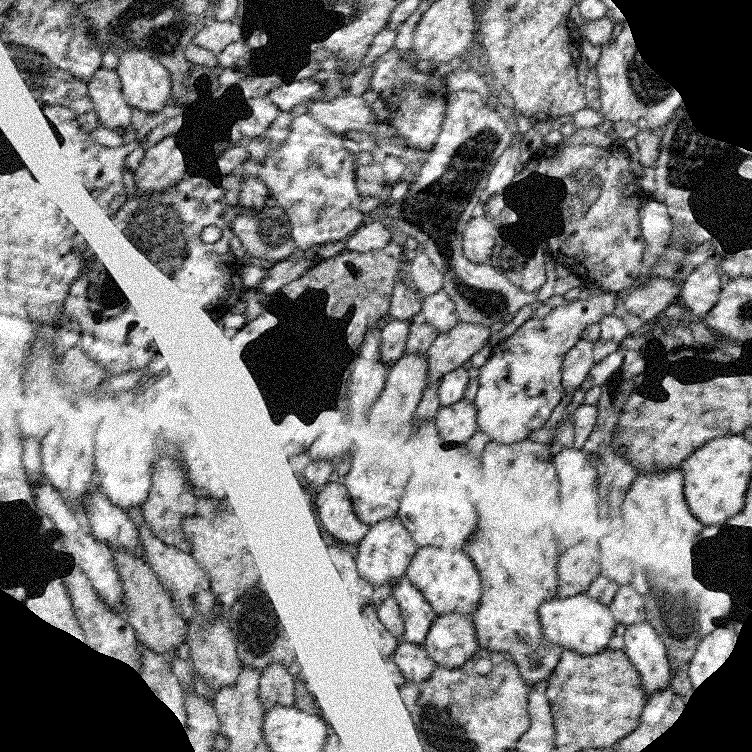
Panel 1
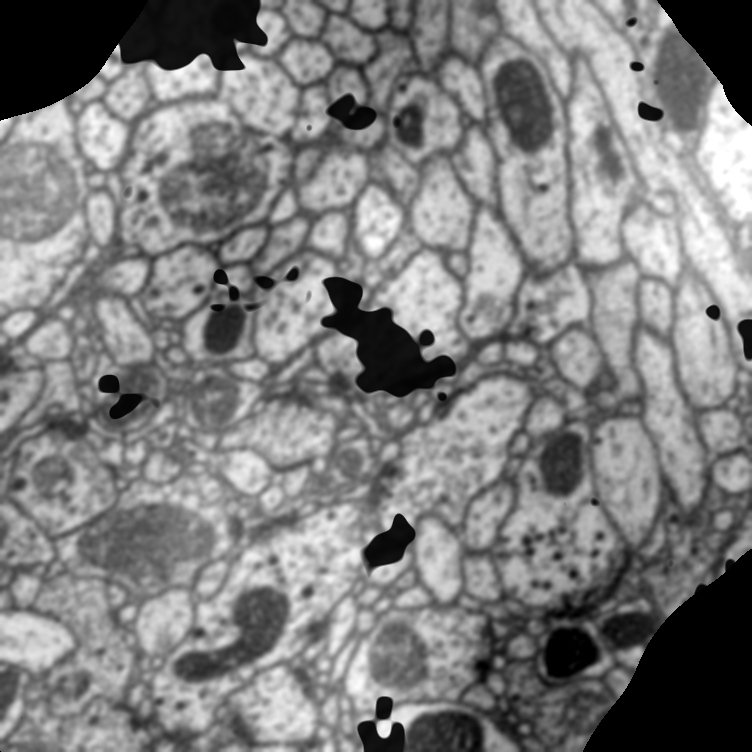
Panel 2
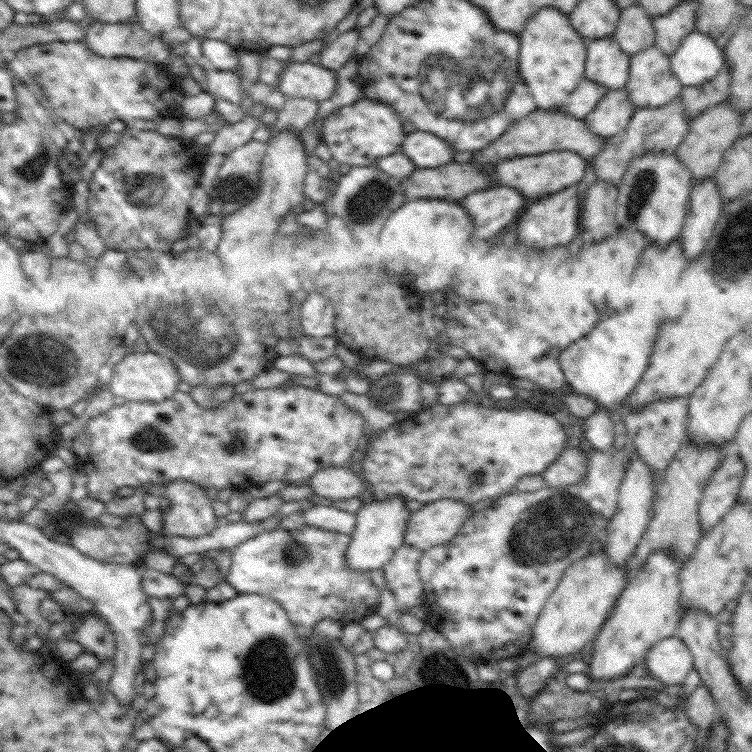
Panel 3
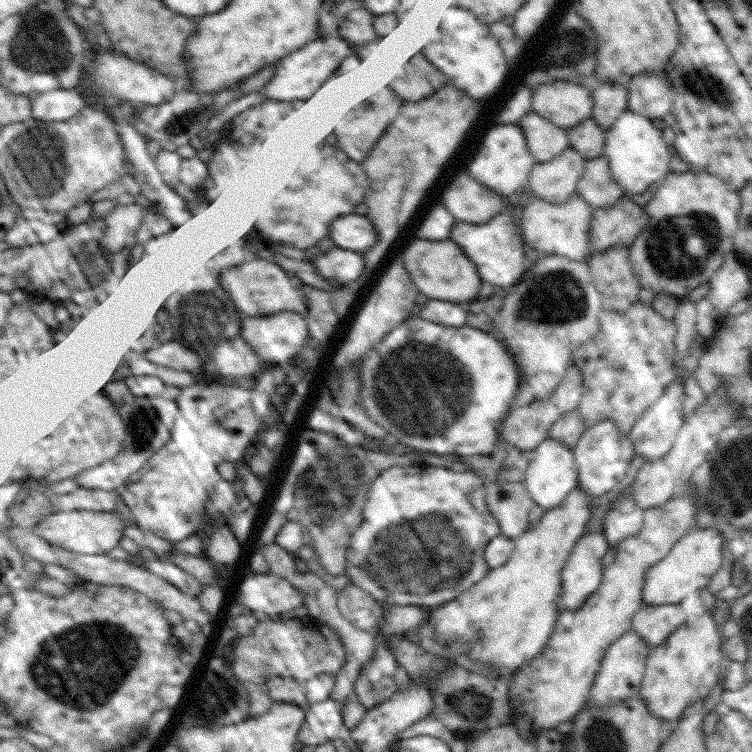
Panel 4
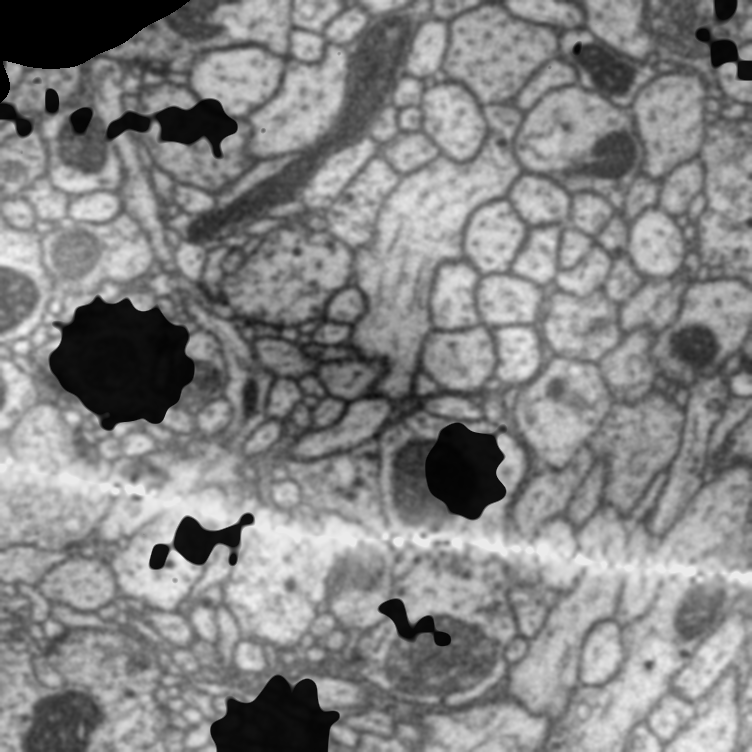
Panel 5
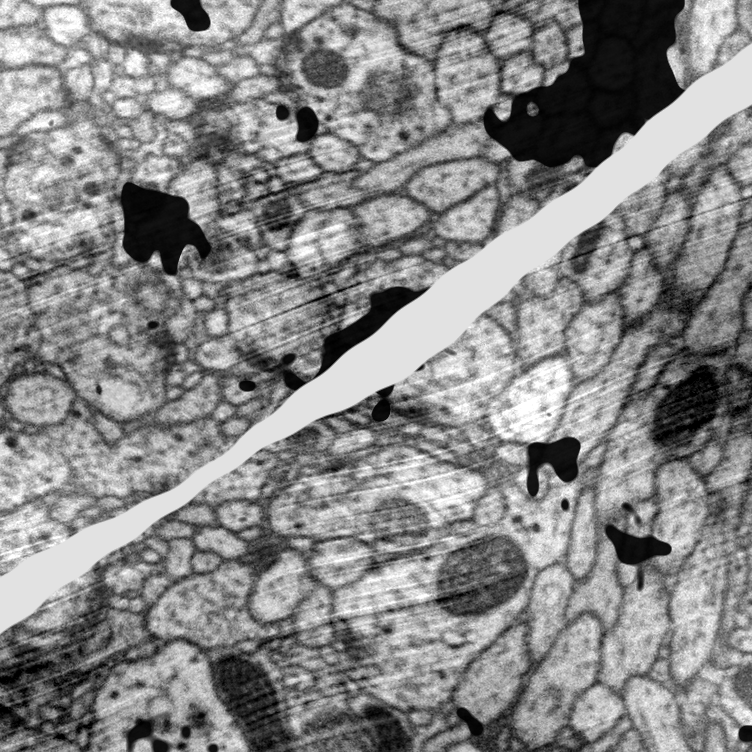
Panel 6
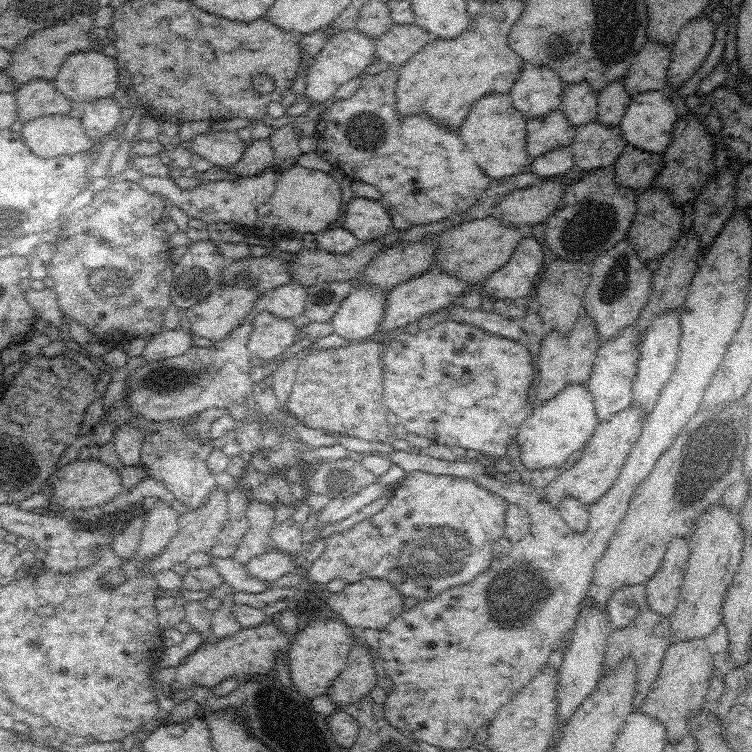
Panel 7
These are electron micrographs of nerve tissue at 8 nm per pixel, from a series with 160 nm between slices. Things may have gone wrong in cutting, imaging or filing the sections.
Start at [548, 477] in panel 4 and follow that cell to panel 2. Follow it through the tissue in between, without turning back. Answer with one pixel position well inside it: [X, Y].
[497, 265]

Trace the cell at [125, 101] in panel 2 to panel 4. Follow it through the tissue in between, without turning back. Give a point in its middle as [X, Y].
[412, 77]

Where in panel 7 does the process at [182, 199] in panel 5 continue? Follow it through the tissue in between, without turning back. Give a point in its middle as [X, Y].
[224, 149]

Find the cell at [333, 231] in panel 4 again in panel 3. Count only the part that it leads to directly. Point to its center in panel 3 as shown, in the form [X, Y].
[426, 151]

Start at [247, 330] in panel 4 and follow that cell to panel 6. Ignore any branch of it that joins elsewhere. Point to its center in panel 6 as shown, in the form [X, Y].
[244, 224]

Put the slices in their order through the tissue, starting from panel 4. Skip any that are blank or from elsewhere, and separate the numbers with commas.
4, 5, 1, 7, 6, 3, 2

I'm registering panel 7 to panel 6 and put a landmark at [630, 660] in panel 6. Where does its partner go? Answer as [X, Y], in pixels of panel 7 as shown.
[676, 673]

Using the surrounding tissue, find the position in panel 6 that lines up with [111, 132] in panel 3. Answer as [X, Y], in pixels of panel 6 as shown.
[26, 137]

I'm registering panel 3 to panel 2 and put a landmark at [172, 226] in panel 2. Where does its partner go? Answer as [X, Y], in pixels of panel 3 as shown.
[400, 84]

